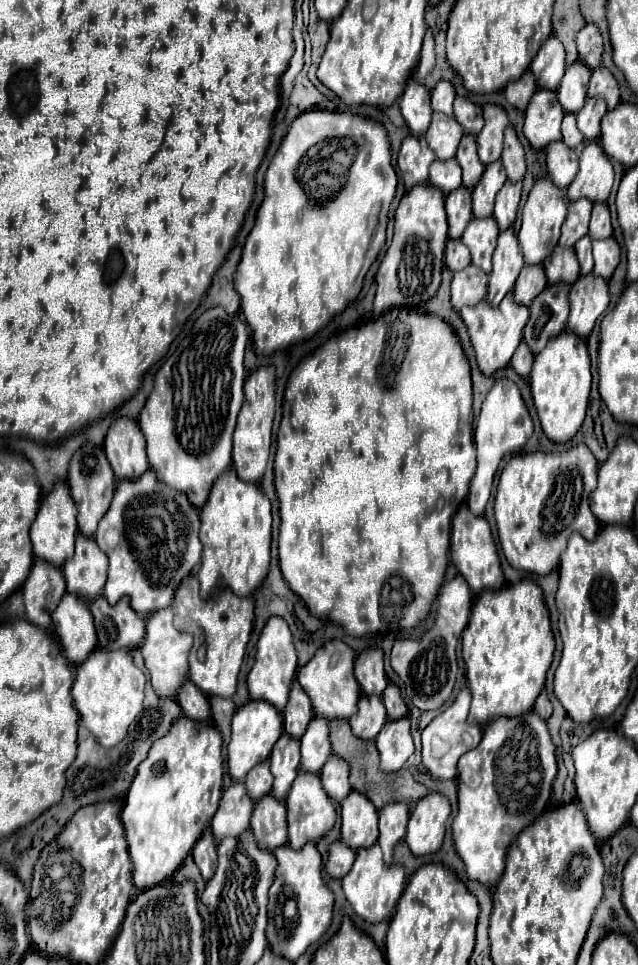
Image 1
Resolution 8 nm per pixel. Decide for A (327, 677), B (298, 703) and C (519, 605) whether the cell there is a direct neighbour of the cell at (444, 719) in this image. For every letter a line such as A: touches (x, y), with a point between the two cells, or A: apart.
A: apart
B: apart
C: touches (469, 708)

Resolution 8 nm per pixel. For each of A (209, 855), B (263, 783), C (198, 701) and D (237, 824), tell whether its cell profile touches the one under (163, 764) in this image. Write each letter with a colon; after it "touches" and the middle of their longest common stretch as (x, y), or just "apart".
A: touches (197, 841)
B: apart
C: touches (196, 720)
D: touches (218, 805)

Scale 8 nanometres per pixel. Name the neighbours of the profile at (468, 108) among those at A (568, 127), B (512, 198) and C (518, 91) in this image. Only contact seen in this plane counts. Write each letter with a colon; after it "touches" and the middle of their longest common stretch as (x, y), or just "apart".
A: apart
B: apart
C: apart

